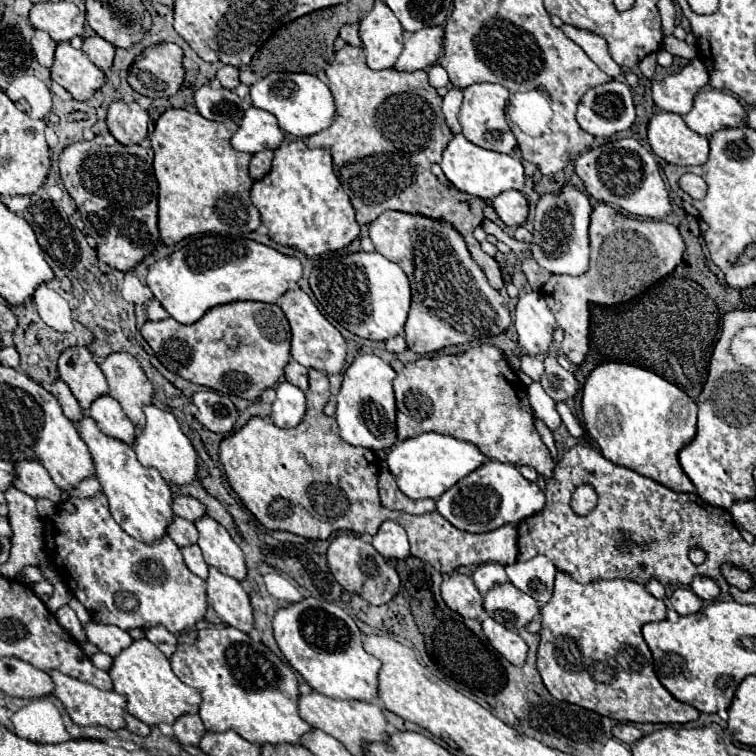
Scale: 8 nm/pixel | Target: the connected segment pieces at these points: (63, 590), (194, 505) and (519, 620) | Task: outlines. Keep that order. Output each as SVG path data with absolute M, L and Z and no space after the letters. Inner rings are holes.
M58 582L53 587L53 596L46 603L50 612L56 612L60 606L64 606L68 602L68 596L70 596L70 590L68 590L68 586L64 582Z
M174 496L172 512L176 516L182 516L182 518L194 522L194 520L198 520L198 518L202 518L206 514L206 508L204 508L202 502L198 502L192 496Z
M512 582L494 586L484 594L484 610L488 616L510 630L524 628L538 612L538 602L518 590Z

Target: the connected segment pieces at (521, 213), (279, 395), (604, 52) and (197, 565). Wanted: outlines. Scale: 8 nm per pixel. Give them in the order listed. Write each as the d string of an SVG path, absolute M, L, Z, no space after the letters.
M516 190L502 192L496 196L496 214L510 228L522 226L526 222L526 216L528 216L528 202Z
M280 382L276 386L276 400L272 404L272 422L278 428L294 428L302 422L306 412L304 392L290 382Z
M562 24L562 32L572 40L576 42L586 54L588 58L602 70L606 72L610 78L618 78L622 74L620 66L612 60L610 56L610 50L608 50L608 44L604 42L604 38L600 38L598 34L592 34L590 30L580 30L572 24Z
M182 546L180 552L182 552L182 556L184 556L186 566L188 566L196 576L200 576L200 578L206 580L206 576L208 576L208 566L206 566L206 562L204 562L204 558L202 558L202 550L200 550L198 546Z

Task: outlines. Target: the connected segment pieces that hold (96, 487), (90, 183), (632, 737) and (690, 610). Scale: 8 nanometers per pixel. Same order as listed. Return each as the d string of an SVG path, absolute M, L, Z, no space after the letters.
M90 476L90 478L84 478L78 486L74 486L74 488L70 488L70 490L66 490L70 496L78 496L78 498L84 498L84 496L92 496L94 492L100 492L100 482L94 478L94 476Z
M98 134L92 140L80 140L66 146L60 154L58 166L64 186L70 198L76 202L80 216L84 218L88 232L100 240L98 258L116 270L132 270L140 260L144 260L156 242L158 236L158 186L152 176L152 148L142 146L124 146L112 134Z
M616 724L614 728L612 728L612 734L618 738L618 740L622 740L622 742L626 742L626 744L632 744L632 742L636 742L638 738L642 738L642 732L634 726L634 724Z
M688 586L678 588L672 594L670 602L672 602L672 606L674 606L674 610L678 614L694 614L694 612L698 612L702 608L702 600Z

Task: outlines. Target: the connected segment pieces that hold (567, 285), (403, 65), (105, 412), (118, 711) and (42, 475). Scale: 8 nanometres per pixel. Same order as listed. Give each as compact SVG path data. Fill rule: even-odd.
M596 204L592 210L590 226L594 226L594 238L590 242L590 268L588 272L580 276L562 276L562 274L552 274L550 280L542 286L540 294L544 296L546 304L556 316L558 326L564 330L564 340L562 340L562 352L568 356L572 364L582 364L586 352L588 352L588 322L590 322L590 312L588 304L620 304L628 302L630 298L638 296L644 292L650 284L656 280L664 278L670 274L682 260L684 254L684 240L680 238L680 232L676 226L666 224L666 222L654 222L654 220L638 220L638 218L628 218L620 214L618 210L610 208L608 204Z
M440 26L424 28L414 34L410 34L404 42L404 50L396 62L398 72L414 72L414 70L424 70L432 66L442 50L442 38L444 32Z
M100 396L92 402L88 414L96 420L100 430L112 438L132 444L136 438L136 426L122 412L120 404L112 396Z
M52 670L50 676L54 682L54 696L64 704L66 712L78 726L106 726L110 730L120 730L126 726L122 718L124 708L126 708L126 698L122 694L116 694L112 690L100 690L92 684L70 678L58 670Z
M22 460L22 462L12 462L14 466L14 480L12 484L30 494L32 498L48 498L54 504L60 504L62 500L62 490L52 482L48 470L36 462L36 460Z

